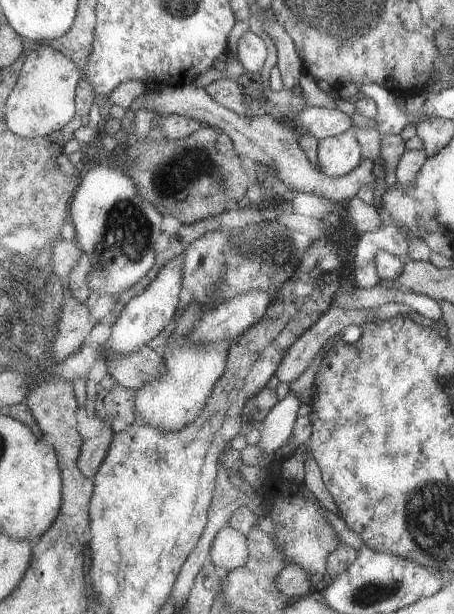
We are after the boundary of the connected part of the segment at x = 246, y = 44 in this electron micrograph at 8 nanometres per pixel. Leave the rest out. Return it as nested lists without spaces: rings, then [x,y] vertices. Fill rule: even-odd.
[[[255,27],[250,28],[240,37],[237,51],[245,72],[251,75],[258,74],[263,69],[265,61],[269,59],[267,43],[259,36],[259,31]]]

